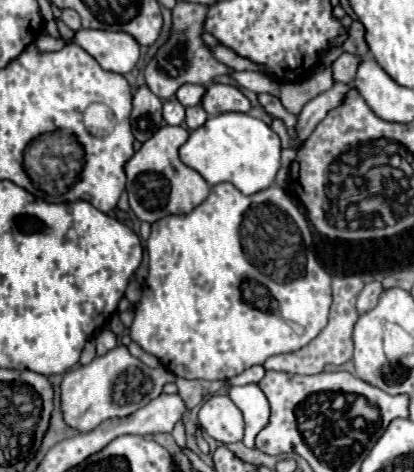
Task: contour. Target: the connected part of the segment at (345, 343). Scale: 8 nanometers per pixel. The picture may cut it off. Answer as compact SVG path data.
M338 275L332 279L332 291L334 291L334 303L330 309L330 321L328 325L314 337L306 347L286 353L286 355L274 355L264 363L266 371L286 371L286 373L298 373L298 375L314 375L324 369L324 365L342 365L352 359L352 329L358 319L356 311L356 297L362 291L364 281L358 275Z

